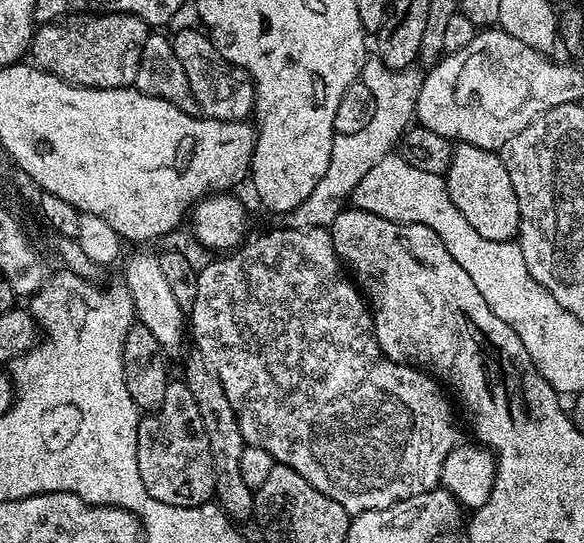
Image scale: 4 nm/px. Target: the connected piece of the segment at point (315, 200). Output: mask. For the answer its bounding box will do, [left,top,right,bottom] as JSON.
[284,57,422,229]

